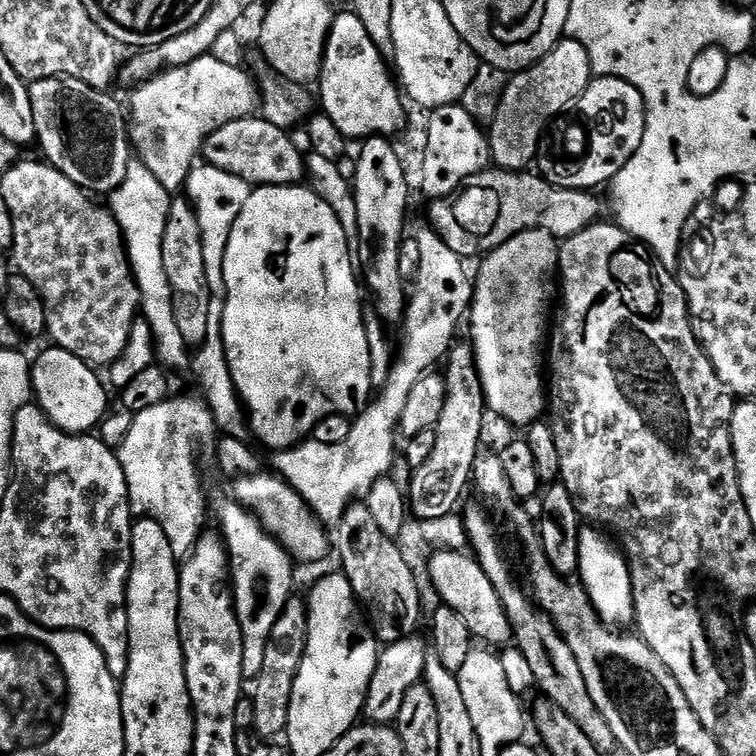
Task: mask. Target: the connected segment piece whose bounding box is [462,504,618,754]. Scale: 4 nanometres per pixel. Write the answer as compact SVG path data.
M472 504L462 512L465 533L468 535L468 543L471 551L480 562L486 572L486 576L498 591L499 600L506 610L507 620L511 624L515 645L526 656L529 665L534 673L536 685L547 699L552 700L556 705L562 707L574 722L582 727L586 736L598 746L602 754L608 754L618 746L618 741L610 730L609 723L602 718L601 712L590 698L586 689L586 680L582 670L578 667L578 660L569 644L561 638L560 632L554 626L552 619L543 612L531 599L529 595L520 588L516 582L512 570L504 556L504 552L498 540L495 526L490 522L487 514Z

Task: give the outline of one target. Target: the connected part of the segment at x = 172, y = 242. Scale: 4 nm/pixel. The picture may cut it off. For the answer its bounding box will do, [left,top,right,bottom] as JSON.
[162,199,210,346]

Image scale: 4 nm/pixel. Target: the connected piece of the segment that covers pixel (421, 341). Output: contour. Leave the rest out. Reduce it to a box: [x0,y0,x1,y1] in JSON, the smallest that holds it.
[275,228,475,526]

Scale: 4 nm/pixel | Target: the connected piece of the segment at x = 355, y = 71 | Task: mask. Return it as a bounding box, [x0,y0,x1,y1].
[318,10,405,138]

